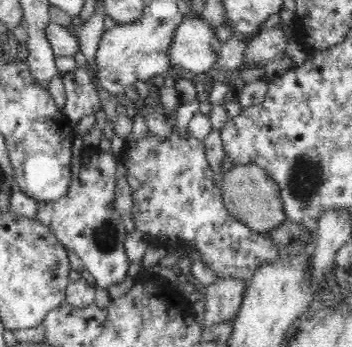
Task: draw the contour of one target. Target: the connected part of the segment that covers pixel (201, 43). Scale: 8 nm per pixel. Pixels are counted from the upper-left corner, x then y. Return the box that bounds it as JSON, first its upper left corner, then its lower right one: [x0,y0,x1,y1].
[169,16,221,74]

